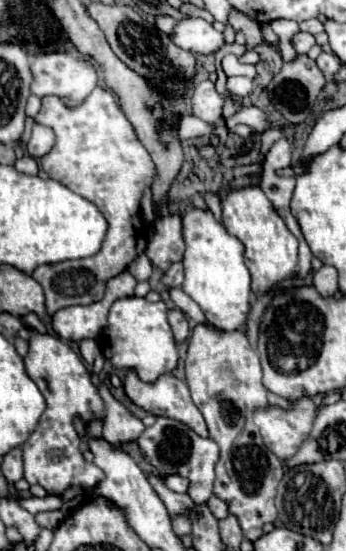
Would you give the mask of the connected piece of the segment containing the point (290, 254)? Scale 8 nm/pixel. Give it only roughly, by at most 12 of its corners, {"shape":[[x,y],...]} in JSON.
{"shape":[[261,187],[231,189],[223,225],[255,295],[297,273],[297,239]]}

